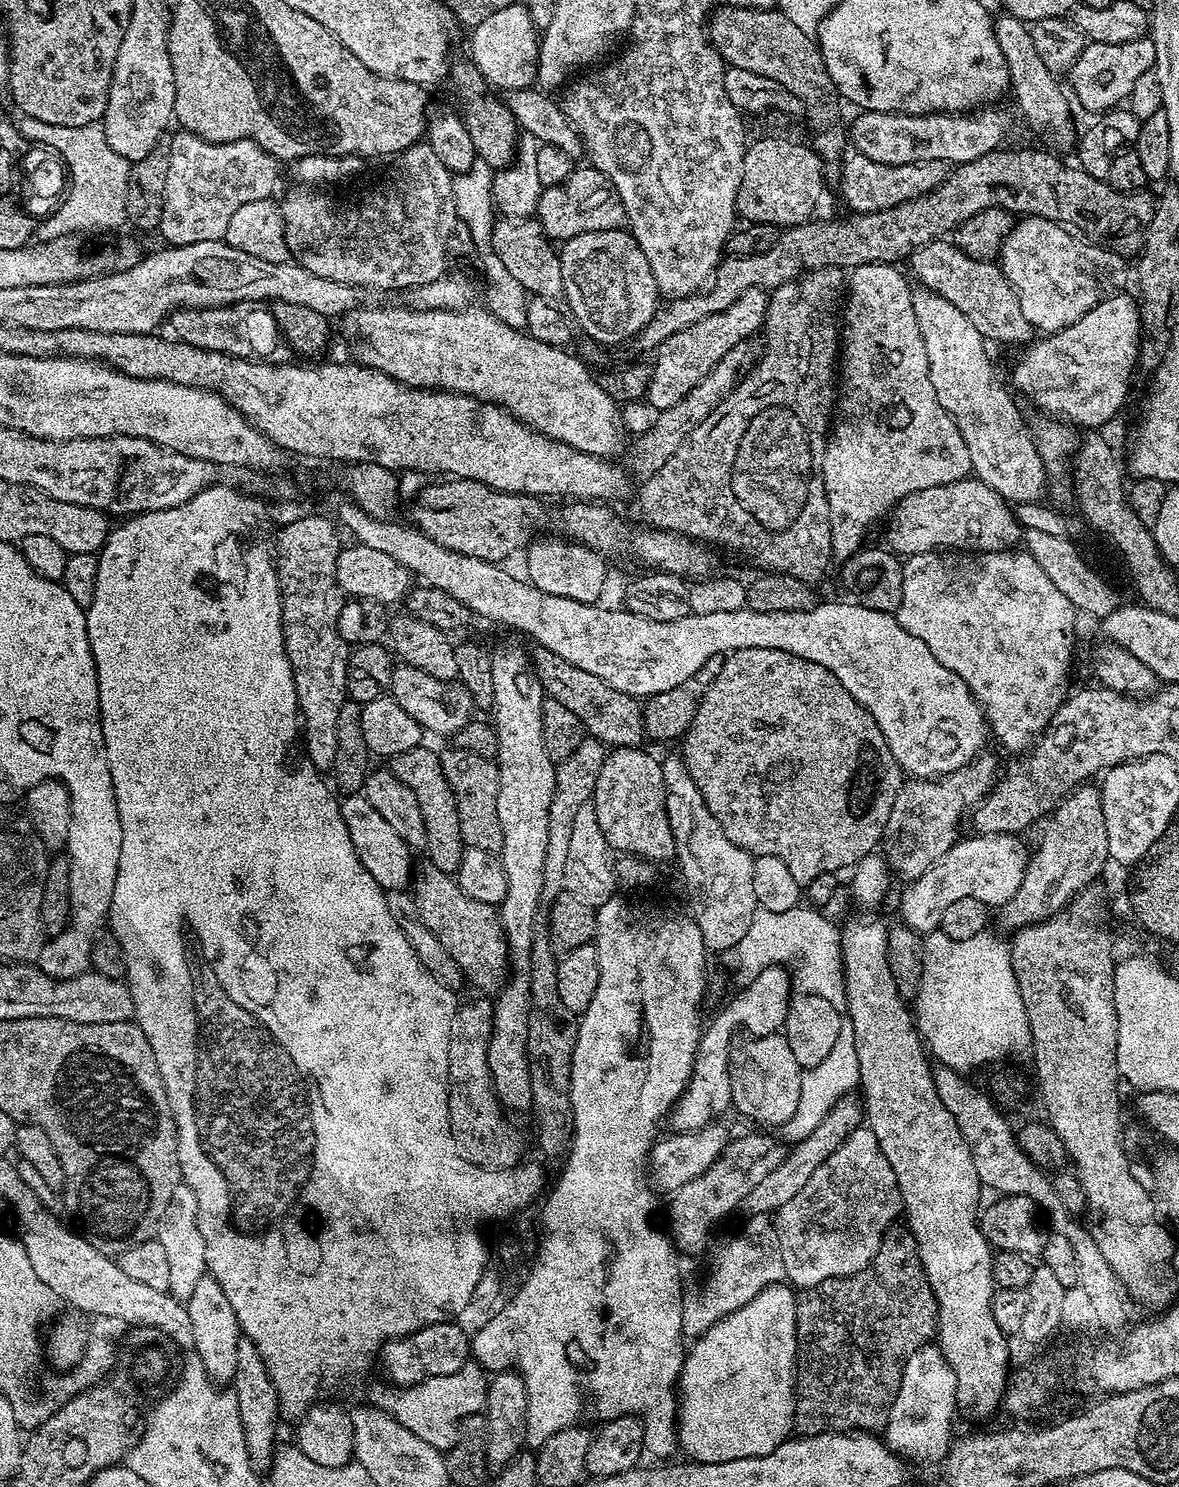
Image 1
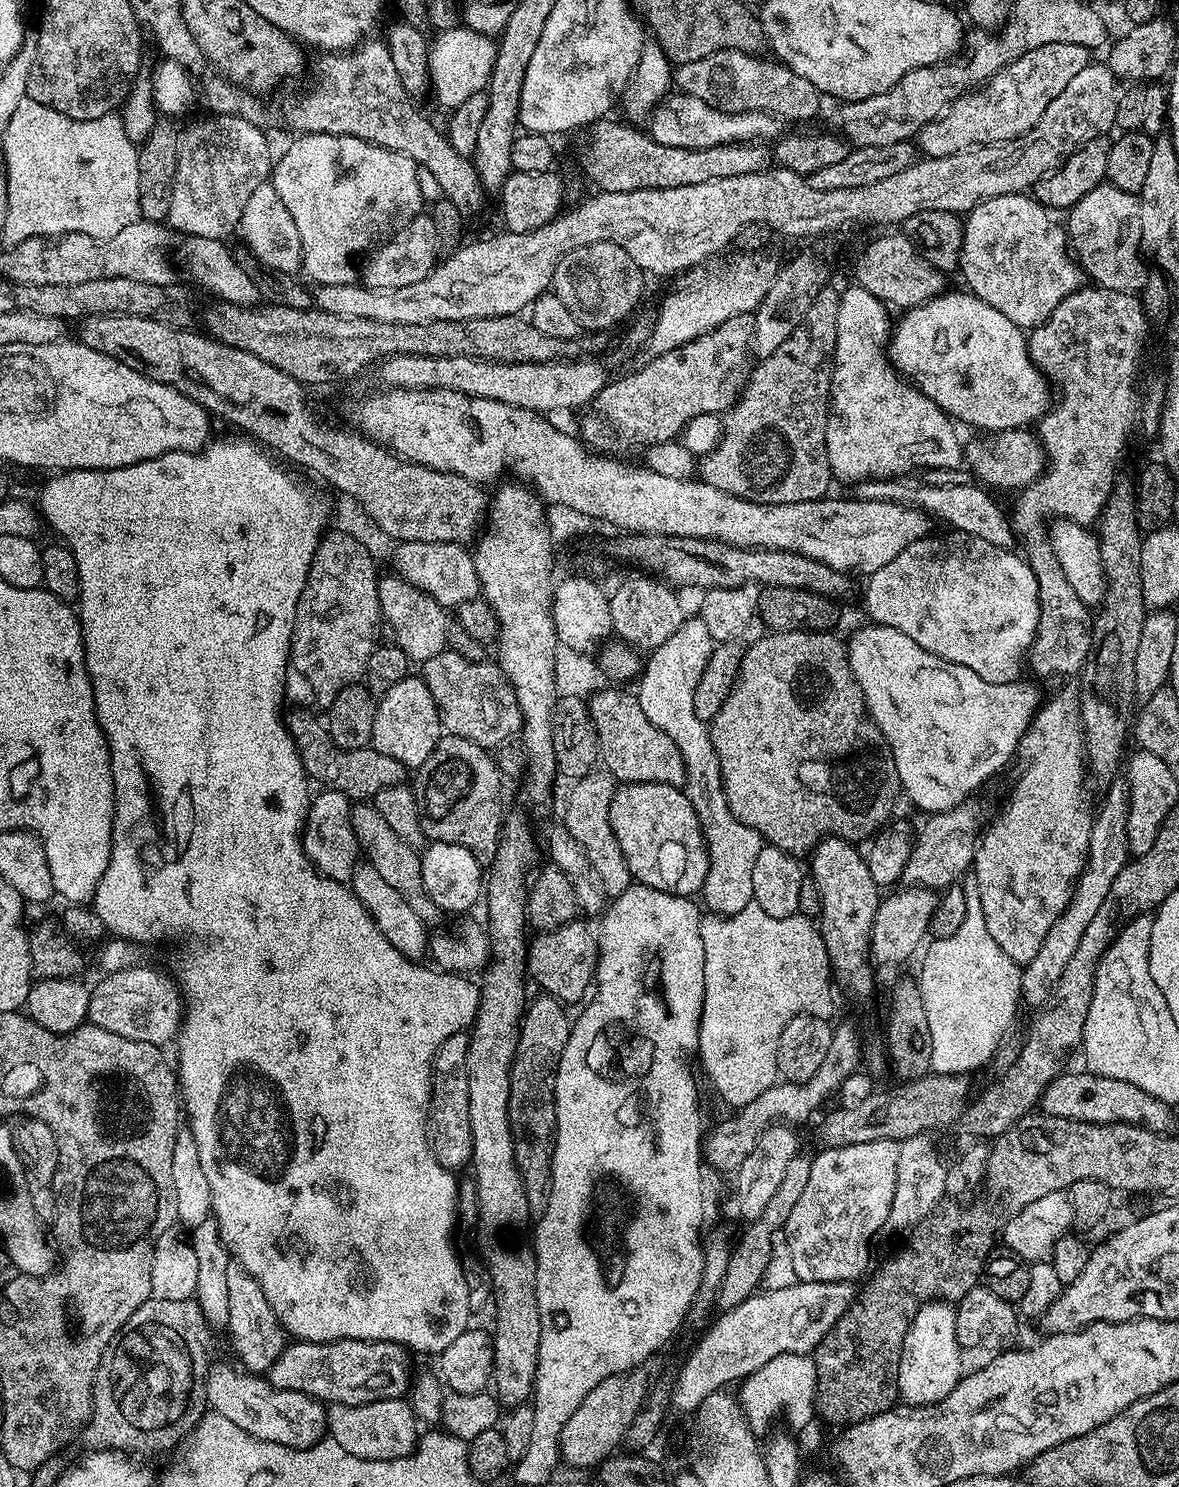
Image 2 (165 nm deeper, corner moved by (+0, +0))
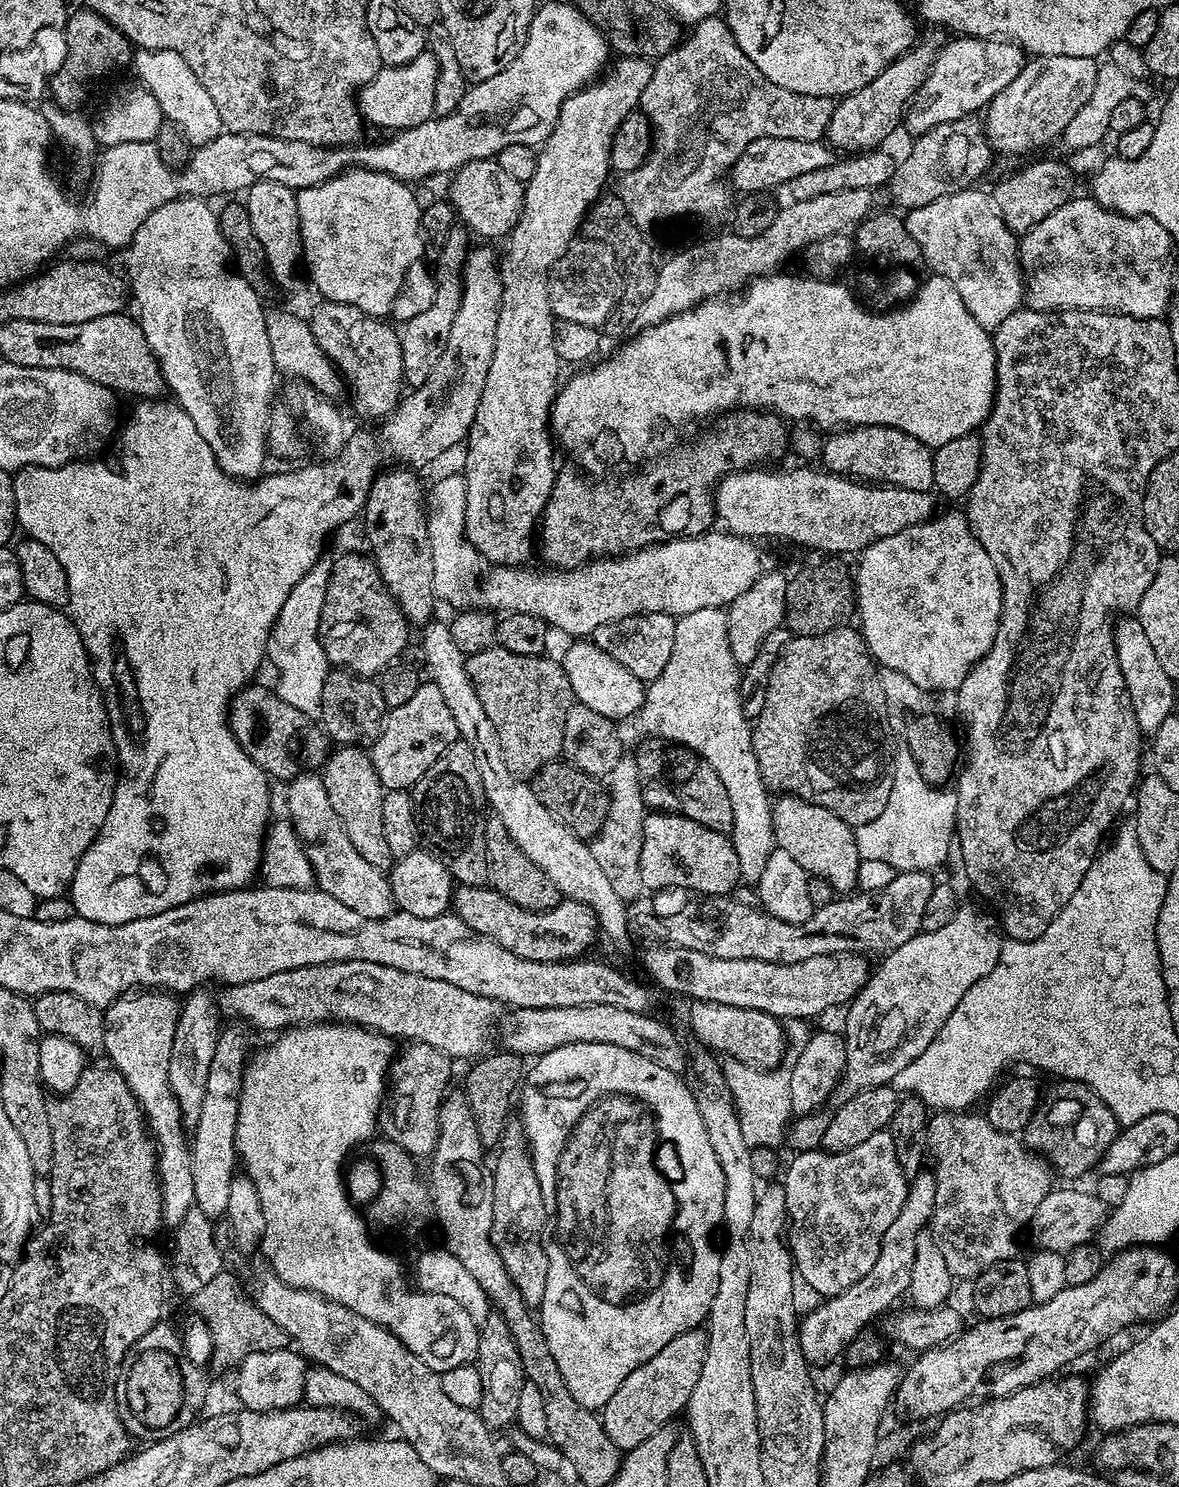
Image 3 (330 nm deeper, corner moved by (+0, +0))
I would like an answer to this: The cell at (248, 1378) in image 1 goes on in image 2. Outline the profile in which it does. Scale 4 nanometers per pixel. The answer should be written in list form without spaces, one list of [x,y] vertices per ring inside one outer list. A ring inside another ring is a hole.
[[[230,1266],[226,1270],[226,1287],[230,1301],[230,1318],[227,1335],[232,1335],[232,1346],[243,1367],[253,1374],[266,1374],[274,1366],[276,1359],[284,1353],[286,1333],[278,1322],[266,1294],[254,1276],[239,1266]]]

